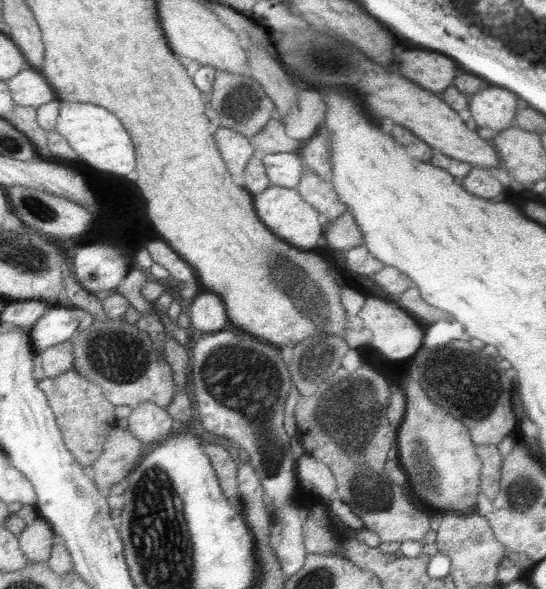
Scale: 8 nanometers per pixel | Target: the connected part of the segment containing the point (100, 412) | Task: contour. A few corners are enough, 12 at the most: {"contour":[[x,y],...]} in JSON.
{"contour":[[68,370],[36,386],[82,468],[118,420],[98,384]]}

